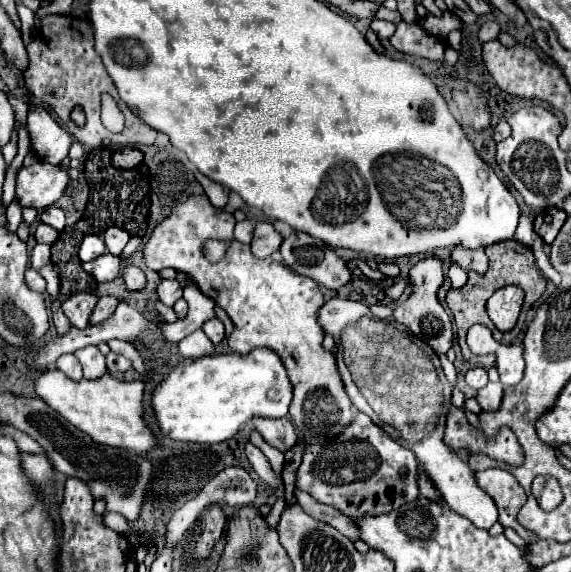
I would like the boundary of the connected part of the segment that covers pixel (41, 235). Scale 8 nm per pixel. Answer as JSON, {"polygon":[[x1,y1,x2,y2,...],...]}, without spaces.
{"polygon":[[40,224,38,228,36,228,36,242,44,242,44,244,52,244,52,242,56,242,56,238,58,238,58,230,56,228,52,228,52,226,48,226,48,224]]}

